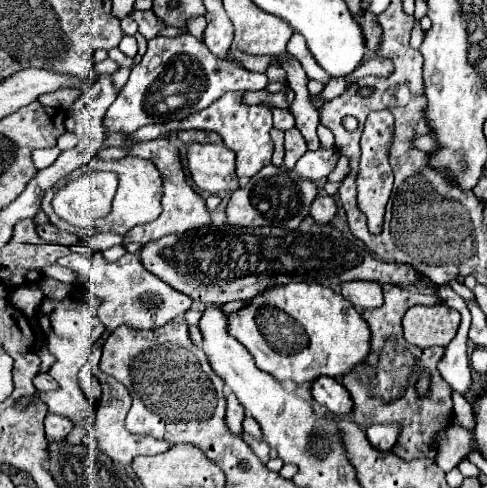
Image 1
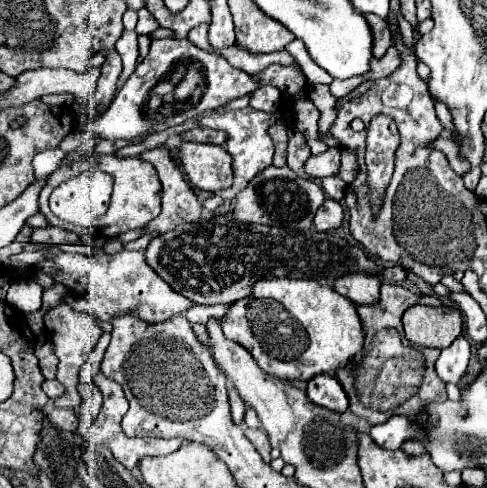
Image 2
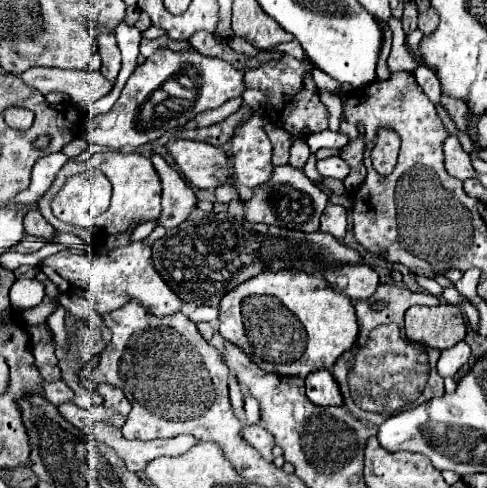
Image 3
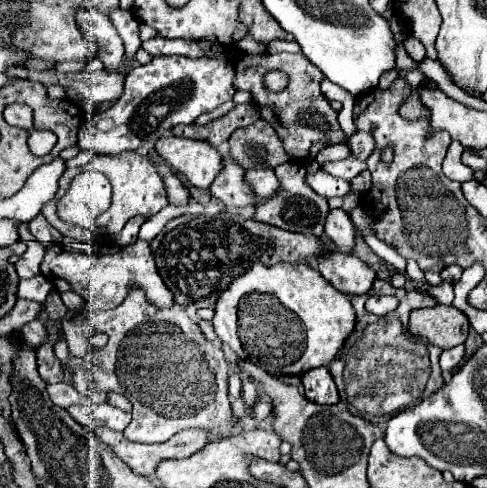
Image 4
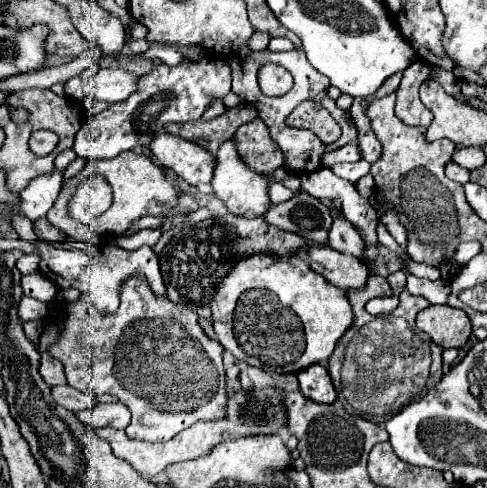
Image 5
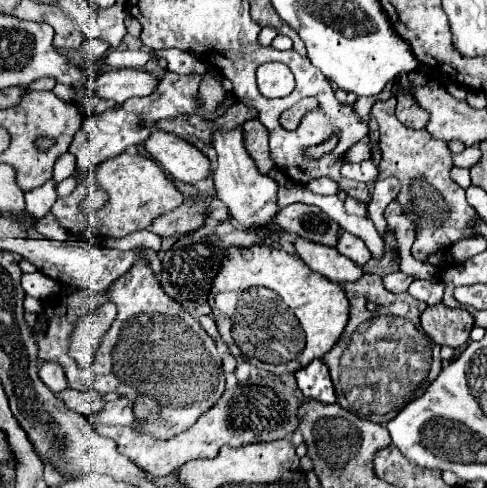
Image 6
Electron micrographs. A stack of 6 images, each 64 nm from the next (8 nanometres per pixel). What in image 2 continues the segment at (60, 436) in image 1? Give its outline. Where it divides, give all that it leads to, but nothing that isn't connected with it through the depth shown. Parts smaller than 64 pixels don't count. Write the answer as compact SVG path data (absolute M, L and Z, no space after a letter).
M52 402L46 404L48 420L58 430L76 430L78 428L78 412L72 408L56 408Z

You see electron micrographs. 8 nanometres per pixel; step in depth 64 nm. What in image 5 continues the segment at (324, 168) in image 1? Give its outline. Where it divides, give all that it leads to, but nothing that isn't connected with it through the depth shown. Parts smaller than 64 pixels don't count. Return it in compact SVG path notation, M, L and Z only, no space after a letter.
M360 160L360 162L354 162L354 164L334 164L332 166L332 172L344 180L350 180L350 182L358 182L362 176L366 176L370 172L370 162L366 160Z

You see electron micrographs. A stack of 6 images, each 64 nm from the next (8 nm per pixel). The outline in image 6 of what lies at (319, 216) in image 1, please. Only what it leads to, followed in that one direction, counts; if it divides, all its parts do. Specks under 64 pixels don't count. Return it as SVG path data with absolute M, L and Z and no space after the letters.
M346 230L340 232L340 246L336 246L336 248L338 248L340 254L348 256L348 258L350 258L352 262L356 262L358 266L364 266L364 264L370 260L370 252L368 252L366 244L364 244L360 238L348 234Z

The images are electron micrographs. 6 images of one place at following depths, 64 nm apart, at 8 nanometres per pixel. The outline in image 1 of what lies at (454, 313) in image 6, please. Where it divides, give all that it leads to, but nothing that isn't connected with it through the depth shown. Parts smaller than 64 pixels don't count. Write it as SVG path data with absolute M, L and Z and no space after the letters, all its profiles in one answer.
M446 304L412 306L402 320L404 338L418 348L446 346L458 332L460 314Z

